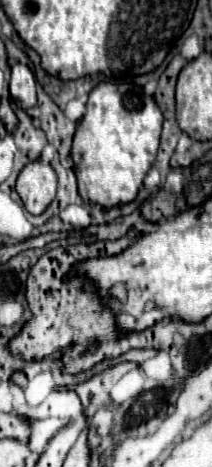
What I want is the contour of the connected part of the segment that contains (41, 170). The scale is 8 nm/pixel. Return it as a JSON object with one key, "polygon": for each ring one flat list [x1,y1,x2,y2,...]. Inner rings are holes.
{"polygon":[[32,161,20,171,16,191,32,215,42,215,56,197,56,171,50,165]]}

